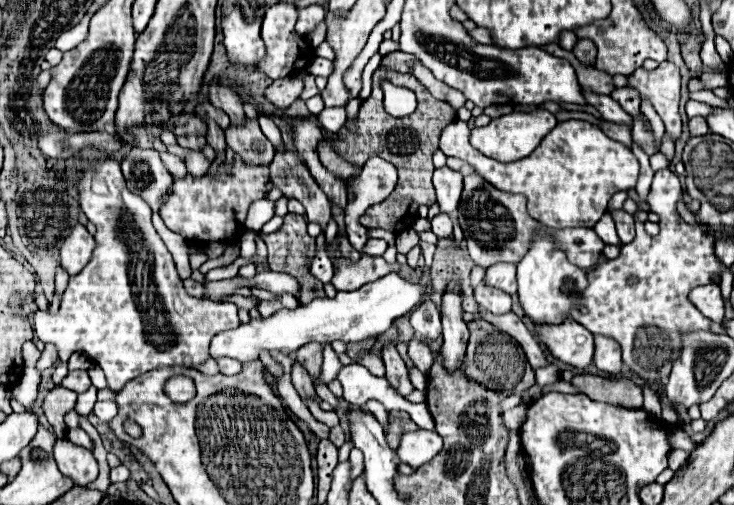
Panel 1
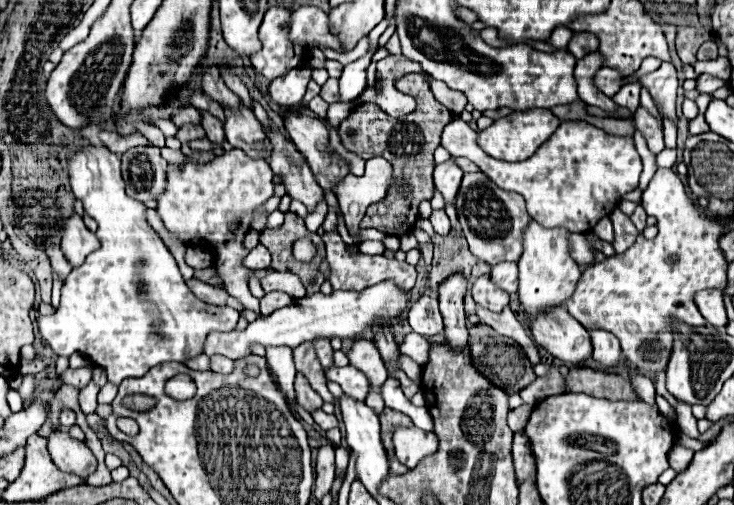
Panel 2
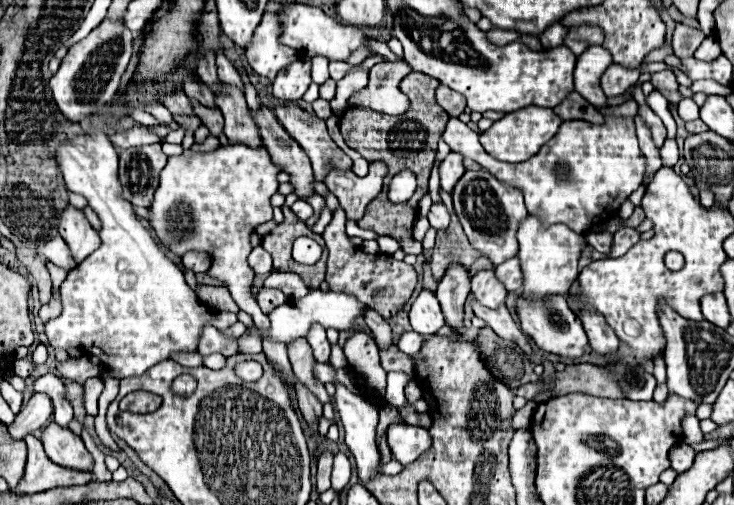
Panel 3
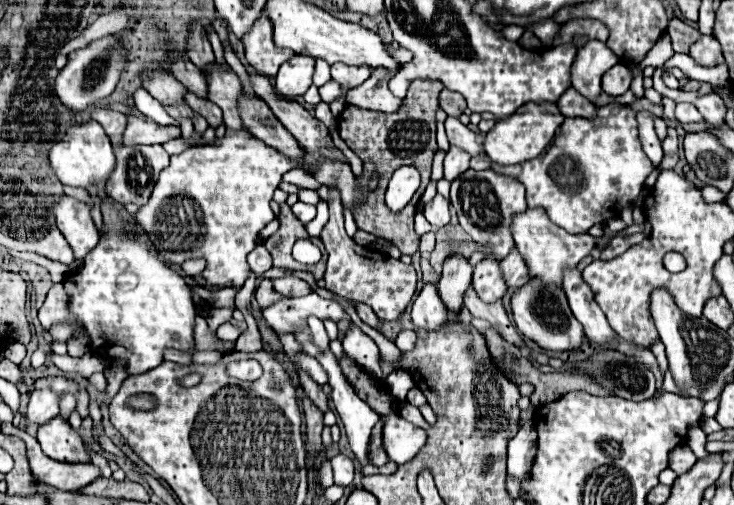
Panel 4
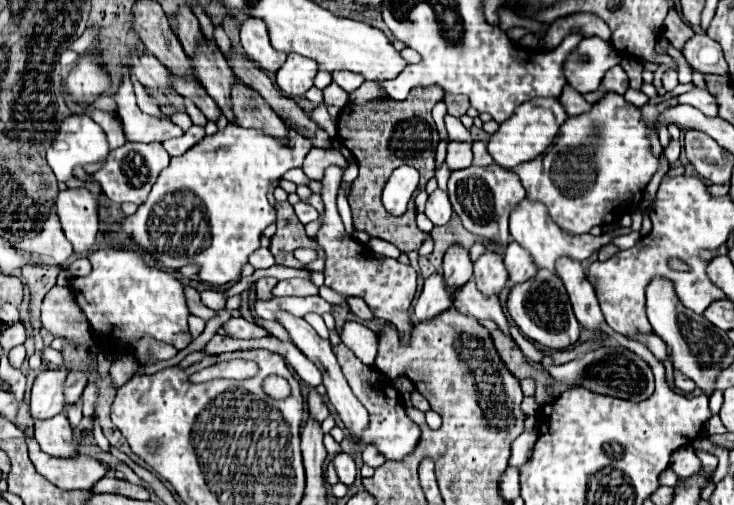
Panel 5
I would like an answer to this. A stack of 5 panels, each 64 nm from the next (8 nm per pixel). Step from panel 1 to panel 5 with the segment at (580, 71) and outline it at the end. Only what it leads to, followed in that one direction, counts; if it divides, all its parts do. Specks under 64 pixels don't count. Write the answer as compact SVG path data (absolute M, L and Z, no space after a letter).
M614 66L614 68L610 68L606 72L606 76L602 80L602 86L604 86L604 90L612 90L612 92L618 92L618 94L624 94L628 90L628 76L620 66Z

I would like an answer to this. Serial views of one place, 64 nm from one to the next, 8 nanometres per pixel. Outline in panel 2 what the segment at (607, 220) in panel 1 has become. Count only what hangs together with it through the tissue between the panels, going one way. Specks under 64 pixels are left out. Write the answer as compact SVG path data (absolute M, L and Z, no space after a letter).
M604 218L602 222L598 222L598 226L592 230L596 236L608 240L608 242L614 242L614 230L612 230L612 222L610 218Z

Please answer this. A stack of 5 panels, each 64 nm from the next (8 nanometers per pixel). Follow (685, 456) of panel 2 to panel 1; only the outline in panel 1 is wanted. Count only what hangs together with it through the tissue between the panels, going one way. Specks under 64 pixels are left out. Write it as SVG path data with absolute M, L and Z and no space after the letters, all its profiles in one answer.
M670 450L668 452L668 468L672 468L674 472L680 470L686 464L688 456L690 456L690 452L686 452L686 450Z

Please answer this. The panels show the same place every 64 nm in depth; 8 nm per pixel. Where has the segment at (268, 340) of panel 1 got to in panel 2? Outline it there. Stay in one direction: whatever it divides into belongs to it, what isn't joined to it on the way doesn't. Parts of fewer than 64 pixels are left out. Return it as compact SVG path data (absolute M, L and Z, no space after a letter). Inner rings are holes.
M380 282L362 292L334 290L332 294L312 294L300 300L294 300L292 306L274 310L270 316L254 320L242 332L210 332L204 342L204 354L214 356L222 354L232 360L244 358L250 354L250 344L258 342L264 346L288 346L296 348L300 342L312 342L314 338L360 338L364 330L370 330L374 324L386 322L398 316L410 302L410 292L402 292L394 282ZM380 320L380 322L378 322Z

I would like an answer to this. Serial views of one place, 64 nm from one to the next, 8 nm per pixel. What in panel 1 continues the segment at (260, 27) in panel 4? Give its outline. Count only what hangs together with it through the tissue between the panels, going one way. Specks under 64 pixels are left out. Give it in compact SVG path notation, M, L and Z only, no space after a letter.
M274 4L266 10L264 14L264 24L262 24L262 40L266 44L266 56L258 62L258 68L272 80L276 78L284 78L288 74L292 74L298 64L304 60L304 56L308 54L310 50L310 44L300 38L296 32L294 32L294 24L296 24L296 18L298 18L298 10L296 6L292 4Z

